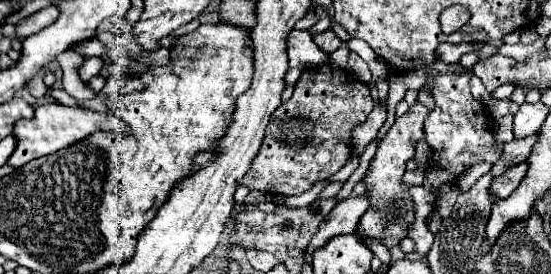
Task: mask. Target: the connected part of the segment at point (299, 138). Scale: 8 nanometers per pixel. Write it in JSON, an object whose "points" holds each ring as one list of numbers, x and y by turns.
{"points":[[333,65,303,71,293,89,293,97,271,115,263,145,253,157,249,171,239,179,241,185,269,195,301,195,345,165,351,155,351,131,371,111,373,99,369,85,351,73]]}

